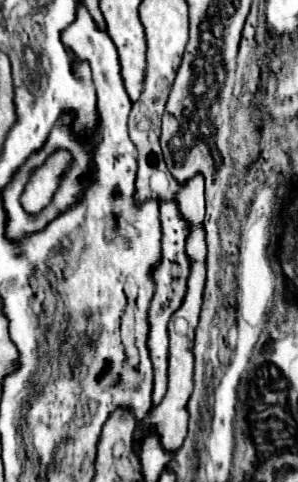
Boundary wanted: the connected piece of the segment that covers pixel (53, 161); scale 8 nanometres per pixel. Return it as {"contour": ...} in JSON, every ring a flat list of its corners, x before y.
{"contour":[[55,151,47,157,47,163,43,163,43,167,37,167,35,171,31,171,31,183,27,183,27,187,23,189,23,209,29,213,29,215,39,215,39,211,43,211,63,175,71,169,71,163,73,163,73,155,69,151]]}

